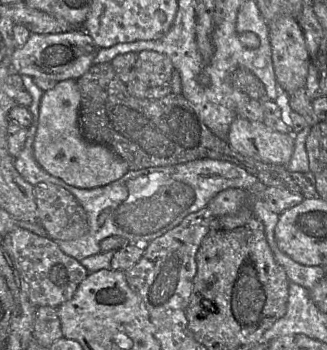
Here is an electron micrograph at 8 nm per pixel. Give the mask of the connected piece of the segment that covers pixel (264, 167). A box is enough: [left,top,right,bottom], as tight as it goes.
[76,62,302,193]

